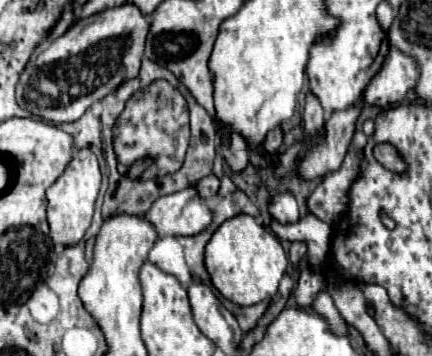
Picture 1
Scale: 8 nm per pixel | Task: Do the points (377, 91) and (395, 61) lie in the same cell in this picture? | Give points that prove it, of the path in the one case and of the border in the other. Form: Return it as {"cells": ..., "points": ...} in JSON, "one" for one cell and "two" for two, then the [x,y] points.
{"cells":"one","points":[[389,78]]}

